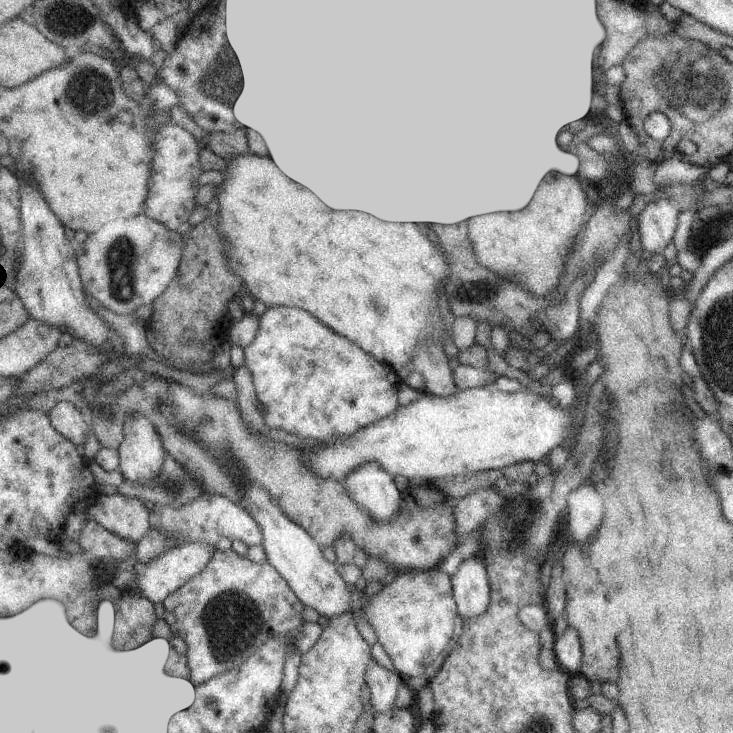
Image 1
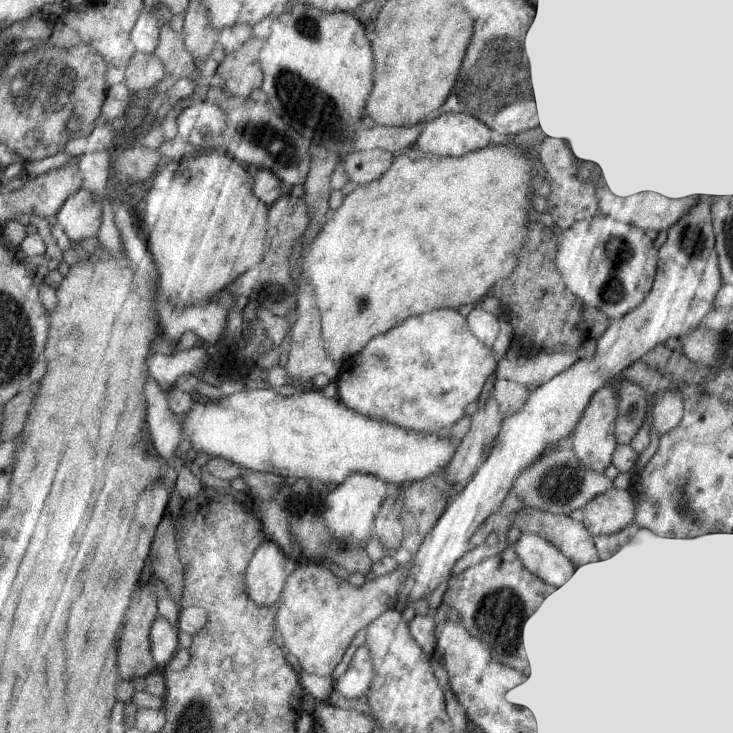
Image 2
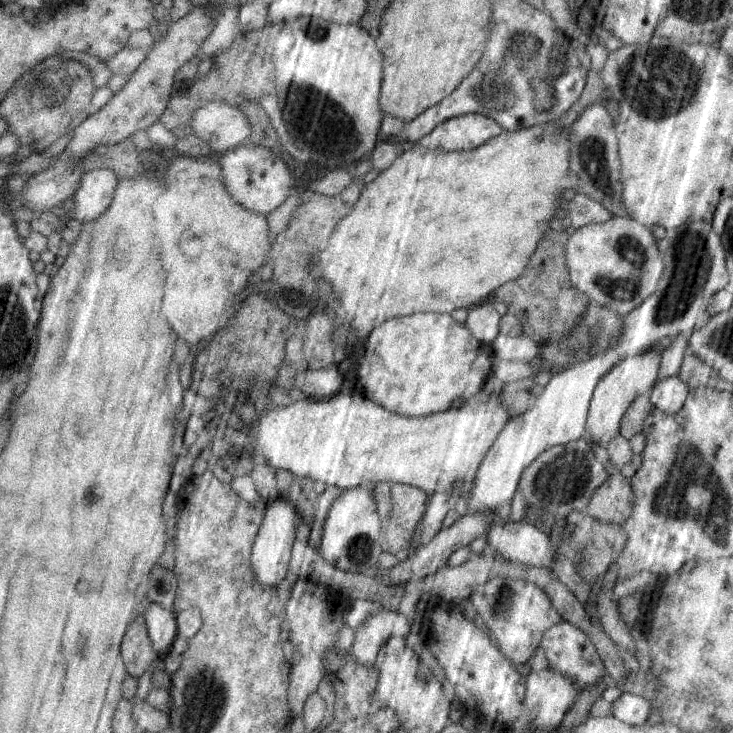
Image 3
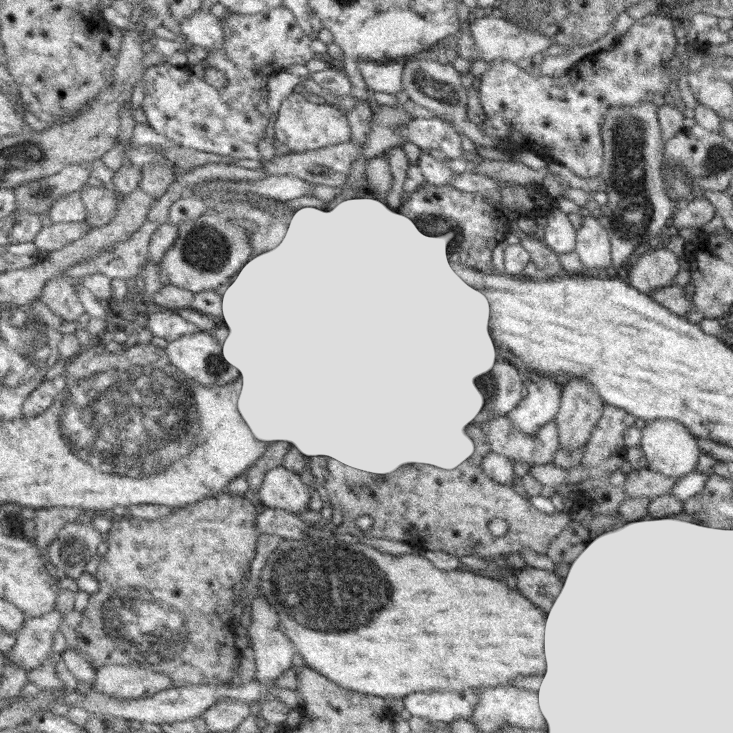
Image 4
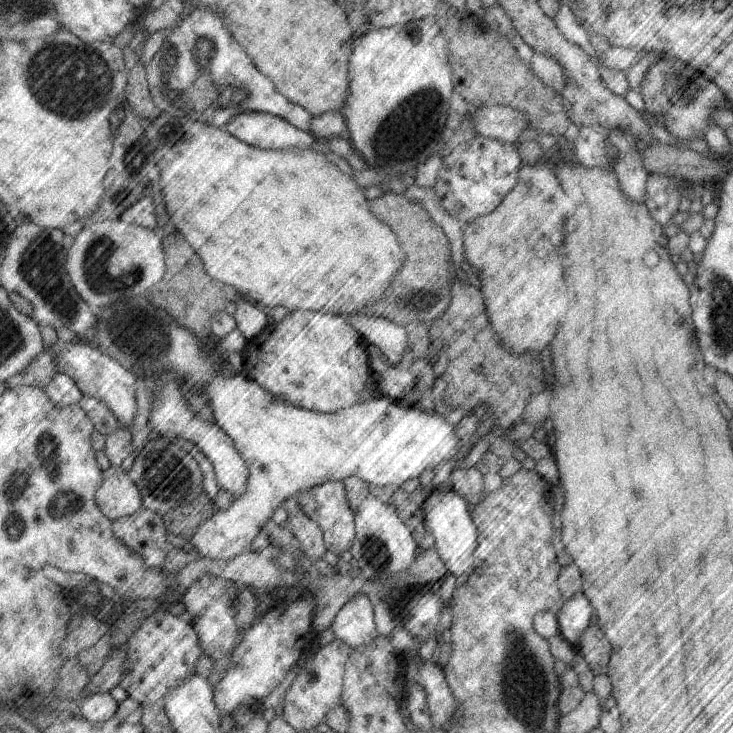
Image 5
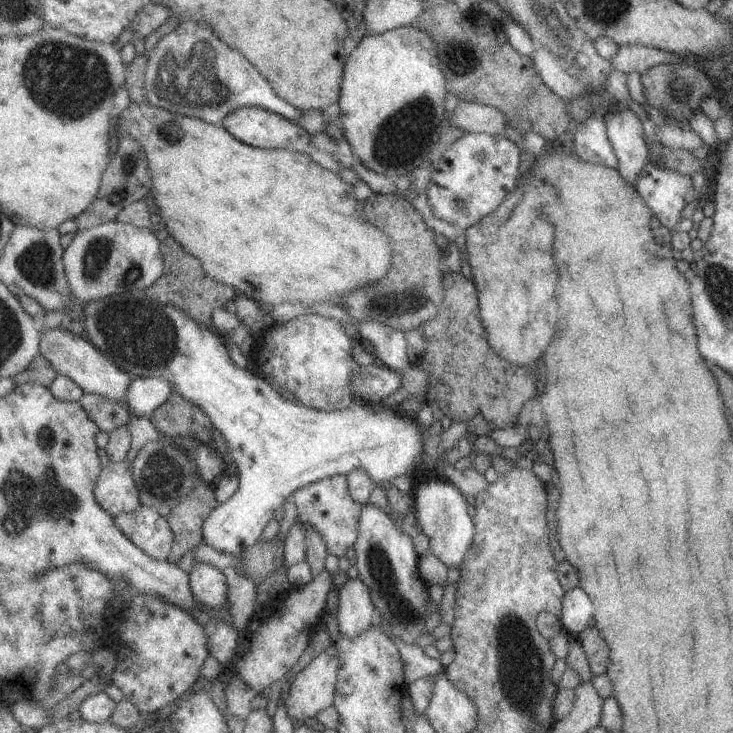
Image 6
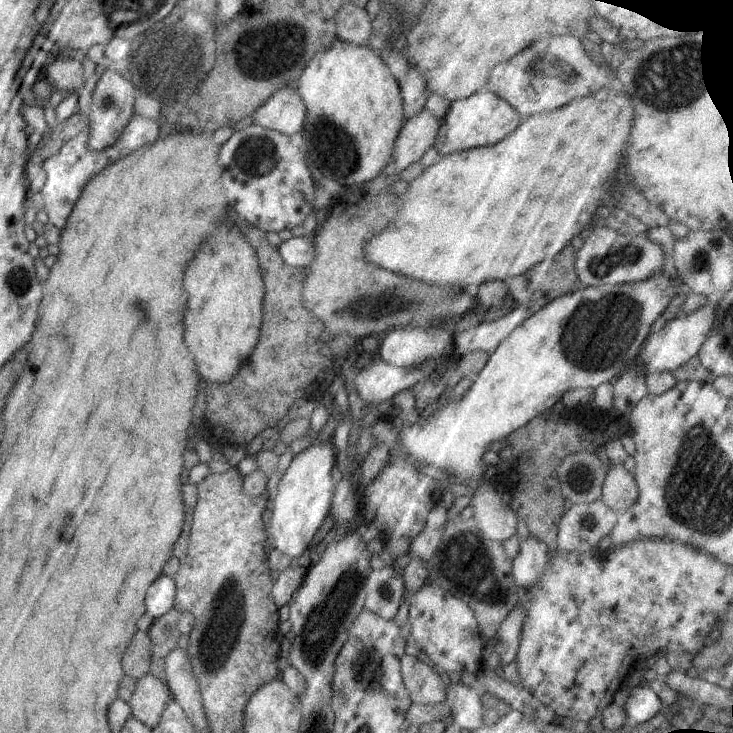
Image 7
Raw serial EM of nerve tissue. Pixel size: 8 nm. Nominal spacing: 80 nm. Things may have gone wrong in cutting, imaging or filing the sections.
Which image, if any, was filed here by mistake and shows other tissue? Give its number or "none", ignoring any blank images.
4

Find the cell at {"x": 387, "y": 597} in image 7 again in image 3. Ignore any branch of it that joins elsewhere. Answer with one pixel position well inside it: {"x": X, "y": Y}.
{"x": 370, "y": 634}

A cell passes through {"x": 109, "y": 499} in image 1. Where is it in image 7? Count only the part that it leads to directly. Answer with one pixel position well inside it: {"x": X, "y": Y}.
{"x": 619, "y": 491}

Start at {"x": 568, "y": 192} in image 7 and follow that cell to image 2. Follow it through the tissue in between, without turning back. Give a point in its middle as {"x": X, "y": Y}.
{"x": 434, "y": 232}

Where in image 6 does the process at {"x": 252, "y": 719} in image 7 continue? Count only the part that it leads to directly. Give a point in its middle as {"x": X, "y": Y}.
{"x": 453, "y": 715}

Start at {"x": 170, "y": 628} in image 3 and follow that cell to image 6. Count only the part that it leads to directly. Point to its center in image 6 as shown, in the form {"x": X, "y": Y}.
{"x": 577, "y": 609}

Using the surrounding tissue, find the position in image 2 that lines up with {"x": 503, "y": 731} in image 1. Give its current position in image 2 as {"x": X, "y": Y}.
{"x": 229, "y": 731}

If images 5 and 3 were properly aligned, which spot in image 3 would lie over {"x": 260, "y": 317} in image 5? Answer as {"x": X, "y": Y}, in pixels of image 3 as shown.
{"x": 472, "y": 317}

